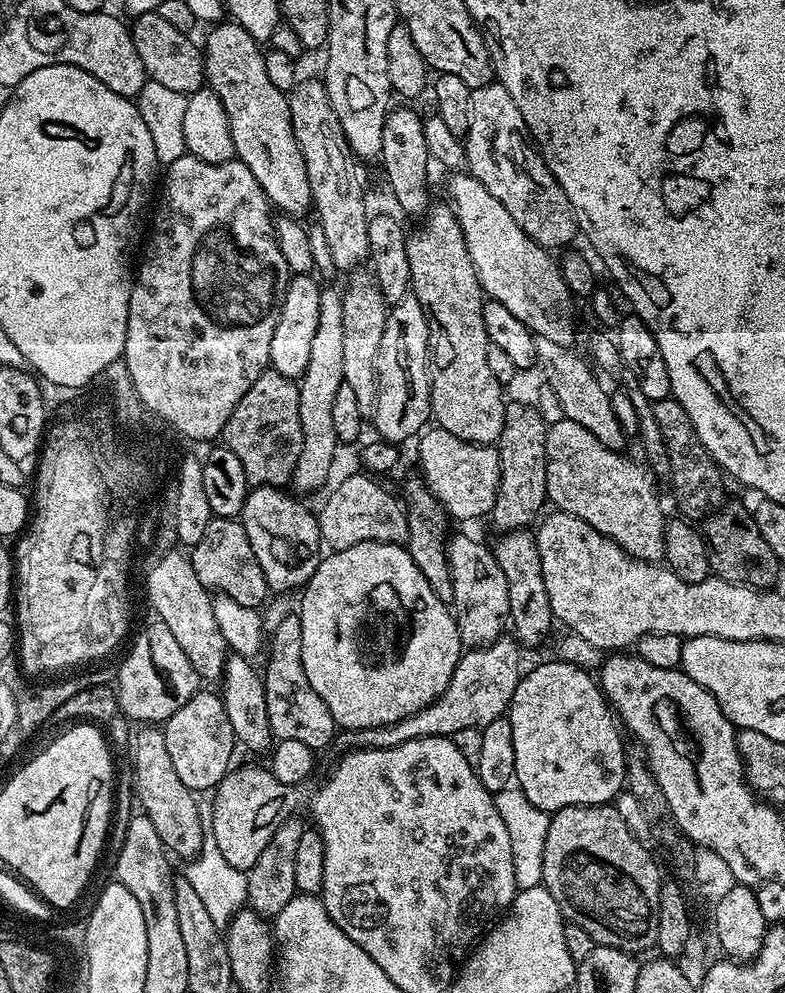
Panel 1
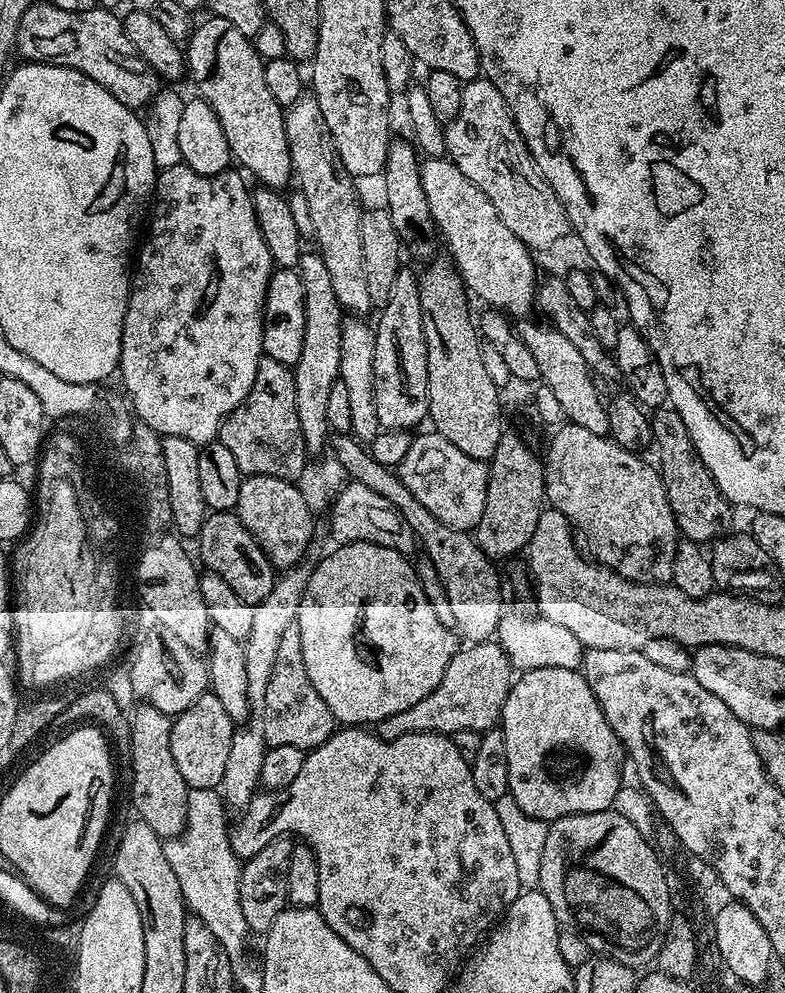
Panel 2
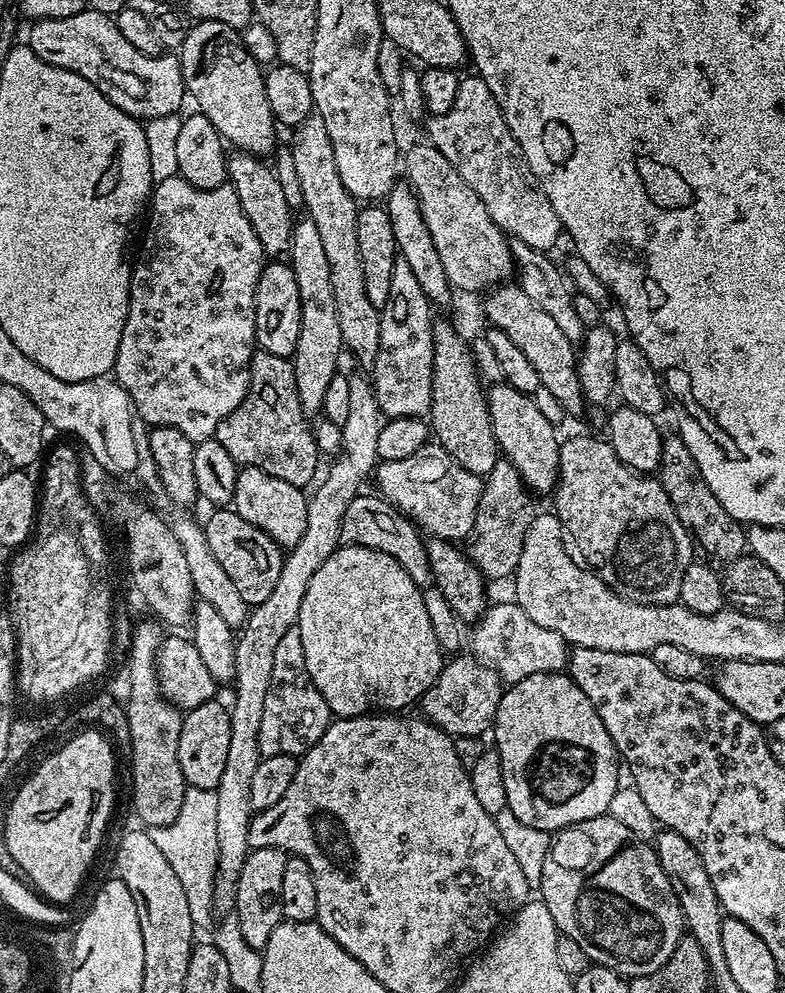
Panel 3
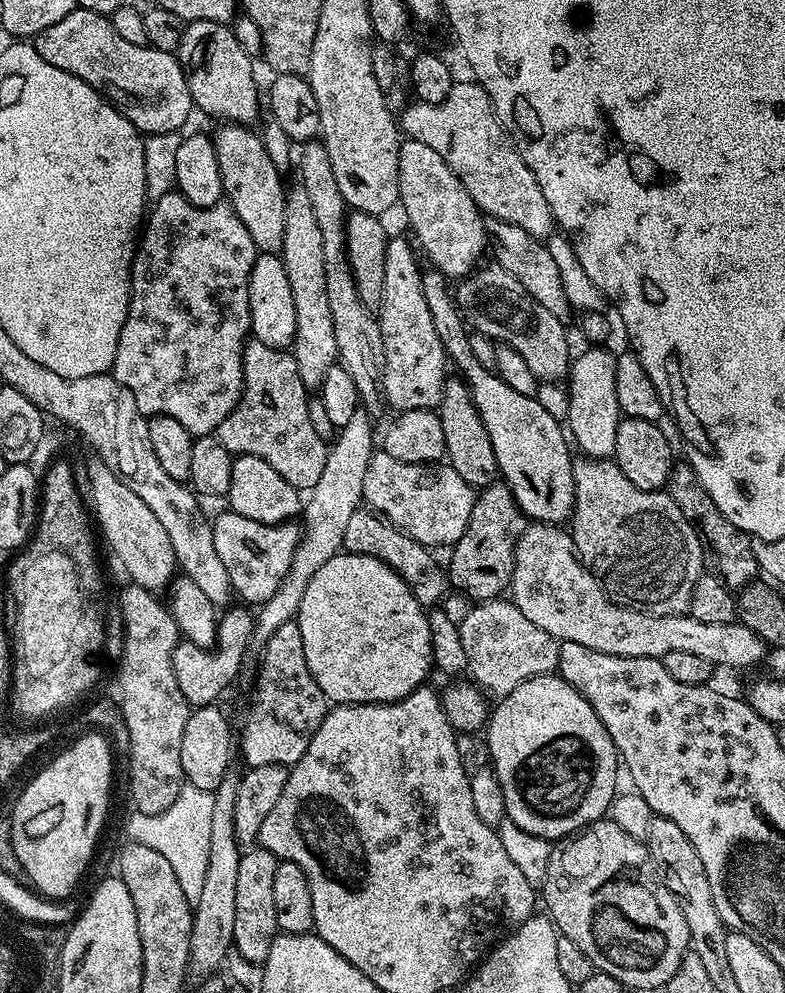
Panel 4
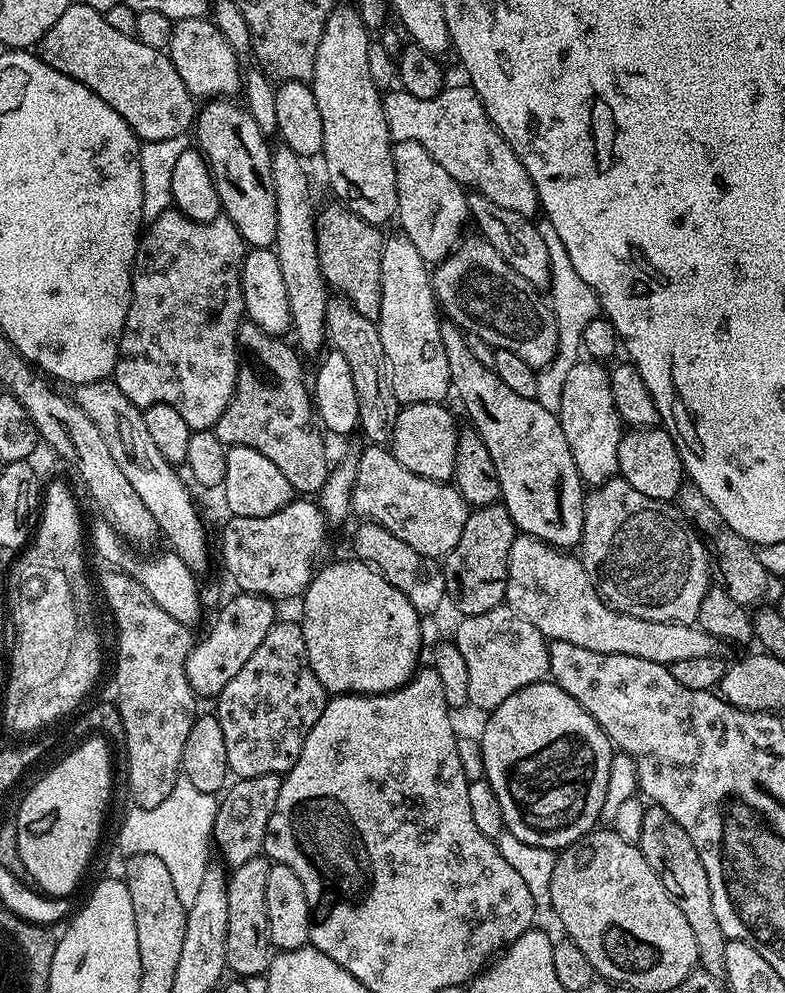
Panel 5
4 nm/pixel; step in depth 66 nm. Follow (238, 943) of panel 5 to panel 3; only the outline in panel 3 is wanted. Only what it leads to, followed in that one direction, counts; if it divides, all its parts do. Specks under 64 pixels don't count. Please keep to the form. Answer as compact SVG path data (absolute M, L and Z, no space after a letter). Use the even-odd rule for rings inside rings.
M253 848L242 862L242 870L236 883L236 907L234 917L238 935L246 938L246 946L262 950L274 934L274 926L284 919L282 914L282 874L286 871L289 853L281 848Z

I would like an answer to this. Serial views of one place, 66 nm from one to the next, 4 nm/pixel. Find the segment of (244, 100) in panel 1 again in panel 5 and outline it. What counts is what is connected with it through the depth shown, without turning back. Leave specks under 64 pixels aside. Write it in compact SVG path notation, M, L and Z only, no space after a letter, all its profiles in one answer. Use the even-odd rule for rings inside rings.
M211 19L175 21L166 51L174 70L178 70L178 78L186 82L186 90L193 98L232 98L241 91L241 57Z

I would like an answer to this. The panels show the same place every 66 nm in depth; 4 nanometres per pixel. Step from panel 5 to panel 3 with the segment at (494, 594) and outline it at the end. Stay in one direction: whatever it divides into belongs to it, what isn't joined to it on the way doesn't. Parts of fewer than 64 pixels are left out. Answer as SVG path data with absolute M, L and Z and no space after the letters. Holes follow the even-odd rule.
M507 458L497 460L494 470L483 477L483 482L478 514L474 518L472 533L466 537L466 555L489 581L504 580L507 576L509 579L516 571L518 558L522 558L522 546L538 514L538 507L532 501L532 489L524 483L524 475Z

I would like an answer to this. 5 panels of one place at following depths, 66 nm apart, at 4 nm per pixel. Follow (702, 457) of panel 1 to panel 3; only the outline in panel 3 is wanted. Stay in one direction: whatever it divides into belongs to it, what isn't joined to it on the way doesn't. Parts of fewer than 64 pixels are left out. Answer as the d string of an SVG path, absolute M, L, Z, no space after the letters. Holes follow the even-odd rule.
M678 434L664 436L658 479L662 490L666 490L670 498L670 506L674 506L674 514L678 514L678 519L682 521L682 526L686 526L699 551L701 548L721 562L736 560L739 556L745 555L745 525L730 518L730 514L726 514L726 509L722 507L722 502L714 498L714 490L706 486L706 478L702 478L702 470L698 462L694 462L694 454L690 454L686 442Z

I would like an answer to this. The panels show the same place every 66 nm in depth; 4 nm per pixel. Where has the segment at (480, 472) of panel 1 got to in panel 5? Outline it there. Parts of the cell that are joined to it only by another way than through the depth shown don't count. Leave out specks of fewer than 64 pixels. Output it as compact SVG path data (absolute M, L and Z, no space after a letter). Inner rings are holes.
M368 446L365 449L360 460L355 461L352 512L360 515L361 521L381 524L386 530L390 530L390 534L394 534L394 538L402 538L406 546L418 550L418 554L426 554L433 558L447 556L450 550L454 550L454 546L458 546L458 538L462 538L462 526L466 526L466 518L470 511L470 505L464 501L455 483L410 474L410 470L401 466L387 447Z

